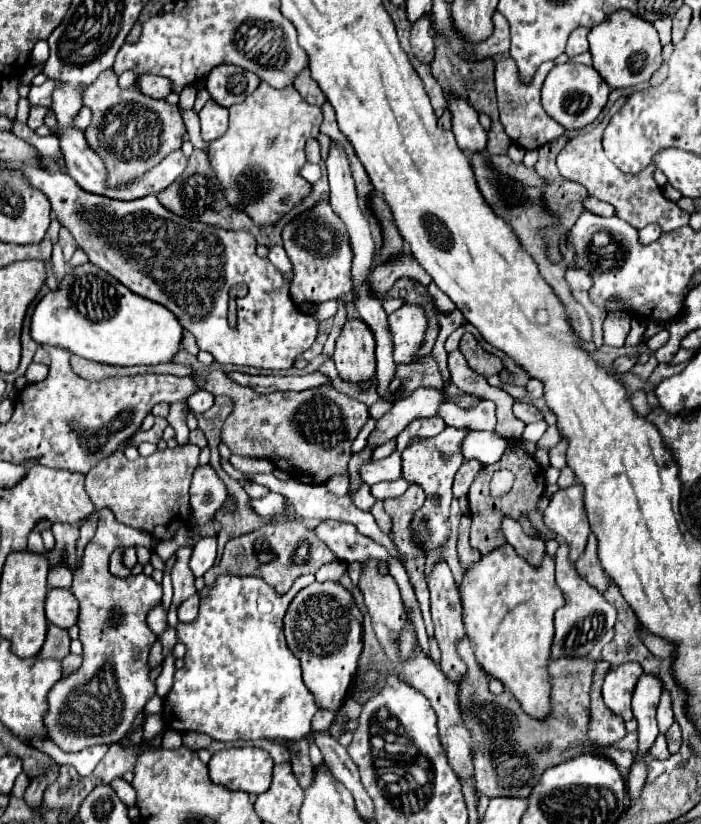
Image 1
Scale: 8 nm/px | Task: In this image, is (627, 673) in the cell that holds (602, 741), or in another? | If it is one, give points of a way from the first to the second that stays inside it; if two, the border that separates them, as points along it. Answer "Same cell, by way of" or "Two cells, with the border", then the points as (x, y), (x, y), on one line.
Two cells, with the border (612, 666), (605, 677), (602, 696), (605, 705), (624, 719), (626, 733)

